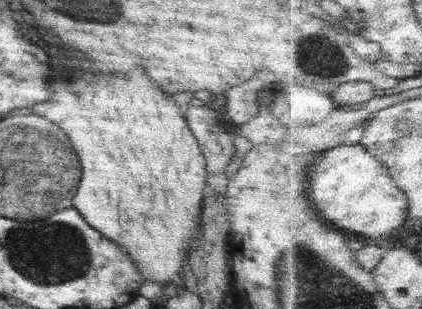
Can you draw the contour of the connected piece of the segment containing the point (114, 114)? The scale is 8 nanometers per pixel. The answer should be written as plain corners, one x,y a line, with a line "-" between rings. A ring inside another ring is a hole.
33,22
27,24
41,36
45,50
49,52
53,74
53,98
31,106
31,114
48,120
67,134
67,138
71,138
69,144
79,158
80,177
71,199
72,207
93,230
111,238
111,242
128,254
141,278
161,285
176,284
183,289
182,268
188,262
194,238
200,232
199,202
205,188
204,158
183,120
184,116
165,100
165,94
139,68
129,70
125,76
117,76
115,82
93,78
87,72
89,62
83,56
63,48
61,42
55,42
51,34
35,28
-
73,94
77,94
79,100
75,100

